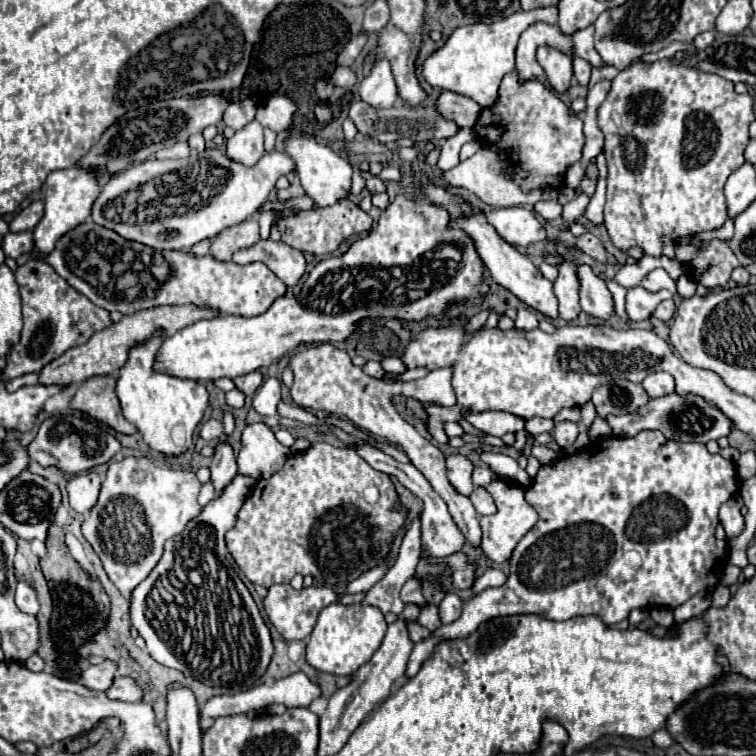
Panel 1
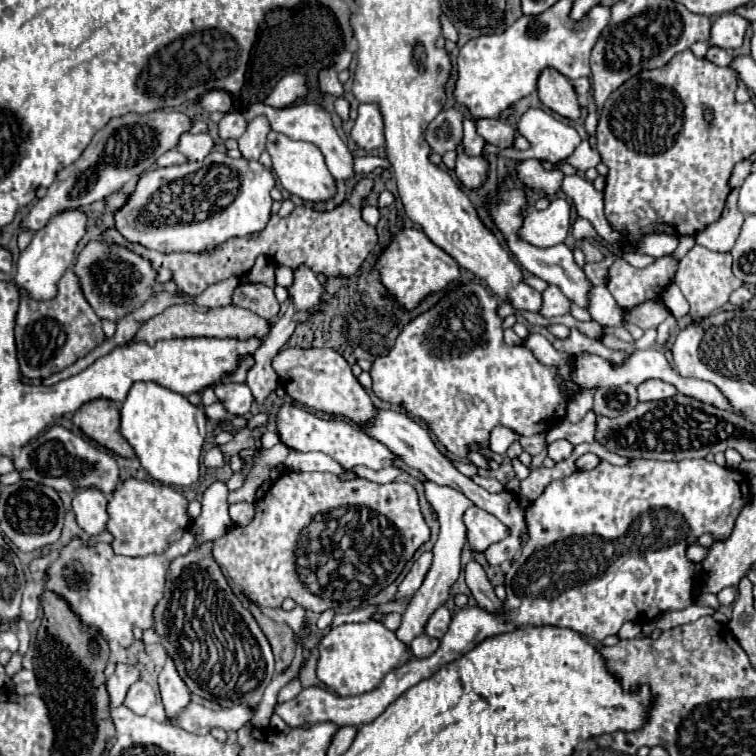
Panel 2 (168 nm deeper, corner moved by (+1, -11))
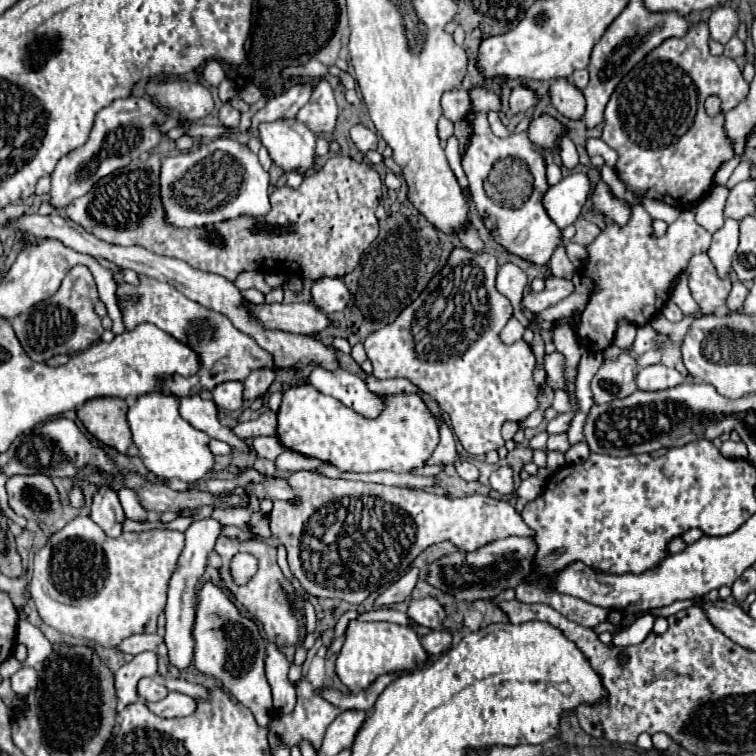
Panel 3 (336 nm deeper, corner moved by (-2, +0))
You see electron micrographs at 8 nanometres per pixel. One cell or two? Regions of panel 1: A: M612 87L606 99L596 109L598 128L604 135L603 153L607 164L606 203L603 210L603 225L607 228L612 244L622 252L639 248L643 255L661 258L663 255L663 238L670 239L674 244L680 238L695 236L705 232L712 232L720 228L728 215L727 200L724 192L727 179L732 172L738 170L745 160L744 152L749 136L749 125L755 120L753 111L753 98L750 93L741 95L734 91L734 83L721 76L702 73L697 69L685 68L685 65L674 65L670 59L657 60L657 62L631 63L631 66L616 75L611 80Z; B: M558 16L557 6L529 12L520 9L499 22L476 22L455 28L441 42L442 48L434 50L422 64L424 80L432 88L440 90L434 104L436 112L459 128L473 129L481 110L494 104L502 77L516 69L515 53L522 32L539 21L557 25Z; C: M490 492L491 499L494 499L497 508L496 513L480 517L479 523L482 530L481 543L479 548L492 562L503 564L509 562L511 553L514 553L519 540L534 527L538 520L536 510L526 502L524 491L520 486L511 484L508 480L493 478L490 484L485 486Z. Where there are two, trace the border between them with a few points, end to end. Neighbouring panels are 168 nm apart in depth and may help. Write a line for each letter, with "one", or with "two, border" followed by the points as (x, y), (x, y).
A: one
B: two, border (440, 91), (447, 89), (466, 95), (483, 107)
C: one

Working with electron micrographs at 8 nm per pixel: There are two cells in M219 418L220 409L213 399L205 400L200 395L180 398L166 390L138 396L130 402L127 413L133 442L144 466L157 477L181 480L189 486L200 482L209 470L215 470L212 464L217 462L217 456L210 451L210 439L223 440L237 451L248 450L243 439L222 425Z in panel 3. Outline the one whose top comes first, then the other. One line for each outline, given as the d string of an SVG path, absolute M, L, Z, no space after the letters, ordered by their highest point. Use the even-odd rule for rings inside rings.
M166 390L149 392L143 396L138 396L138 398L130 402L127 422L134 445L138 448L140 459L142 459L144 466L157 477L159 476L169 481L177 479L187 483L189 486L194 486L206 476L209 470L215 470L215 466L212 466L212 464L214 464L214 460L217 462L217 456L210 451L210 436L208 436L207 432L194 428L190 422L184 420L180 414L179 396L166 392Z
M200 395L180 398L180 414L184 420L190 422L194 428L207 432L210 439L223 440L232 449L247 451L247 444L243 439L238 438L231 428L219 422L220 409L214 400L205 400Z

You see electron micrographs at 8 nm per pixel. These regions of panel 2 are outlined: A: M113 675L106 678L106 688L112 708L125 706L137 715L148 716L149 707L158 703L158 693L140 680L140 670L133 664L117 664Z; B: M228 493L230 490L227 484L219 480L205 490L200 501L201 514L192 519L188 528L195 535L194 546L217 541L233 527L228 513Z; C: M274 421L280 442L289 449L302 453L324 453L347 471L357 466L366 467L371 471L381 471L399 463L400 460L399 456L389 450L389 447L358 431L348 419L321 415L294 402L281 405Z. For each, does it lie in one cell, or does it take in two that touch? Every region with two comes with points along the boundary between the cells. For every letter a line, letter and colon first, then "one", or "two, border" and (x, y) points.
A: two, border (139, 680), (126, 692), (124, 705)
B: one
C: one

